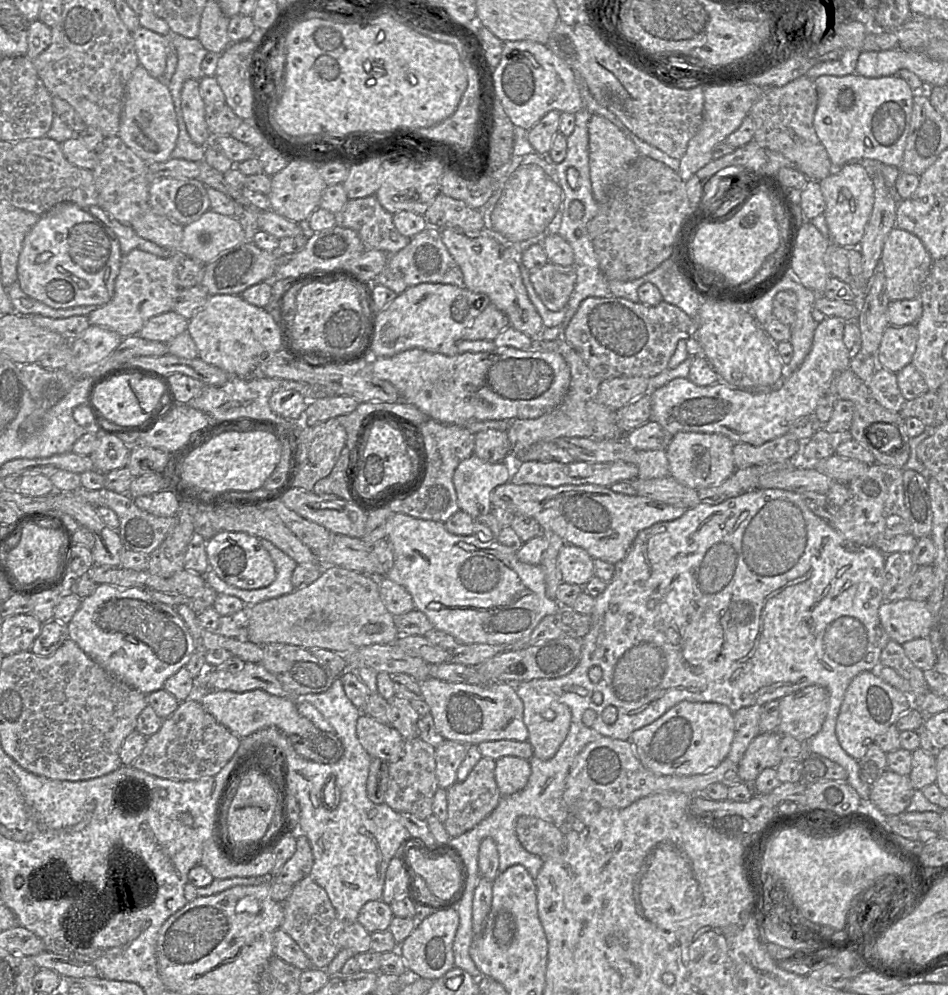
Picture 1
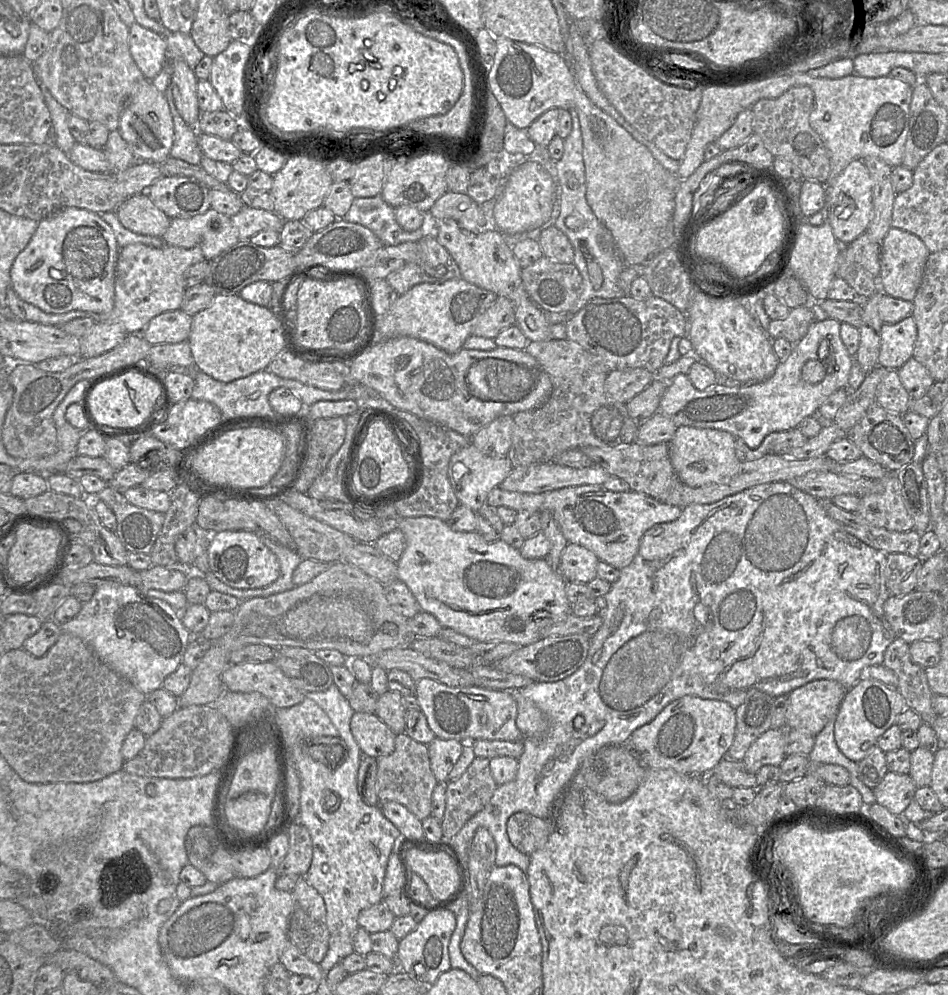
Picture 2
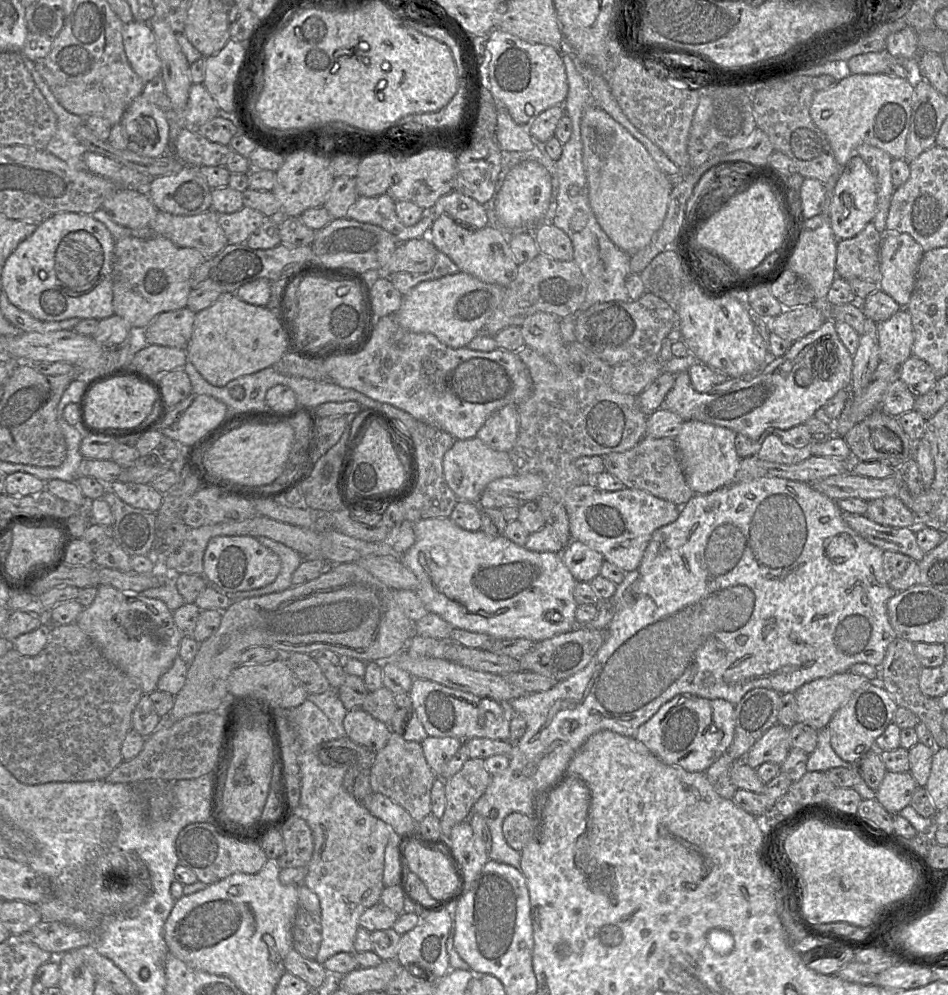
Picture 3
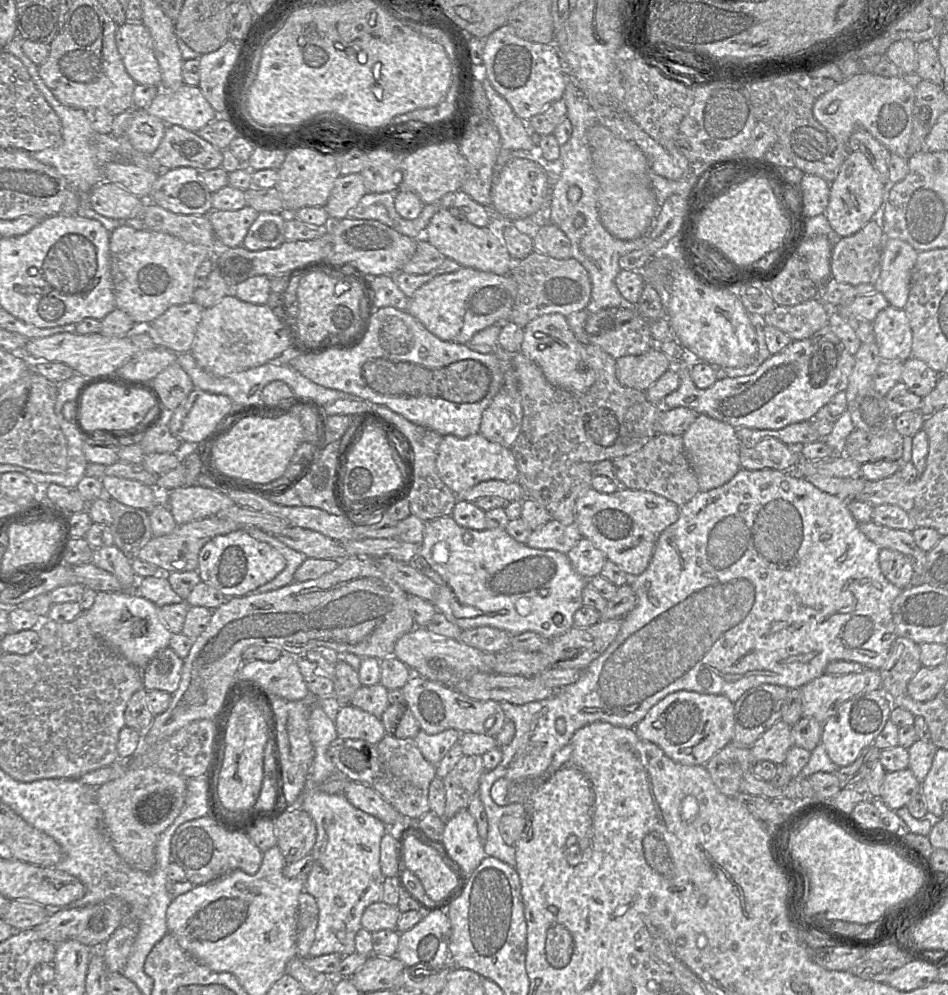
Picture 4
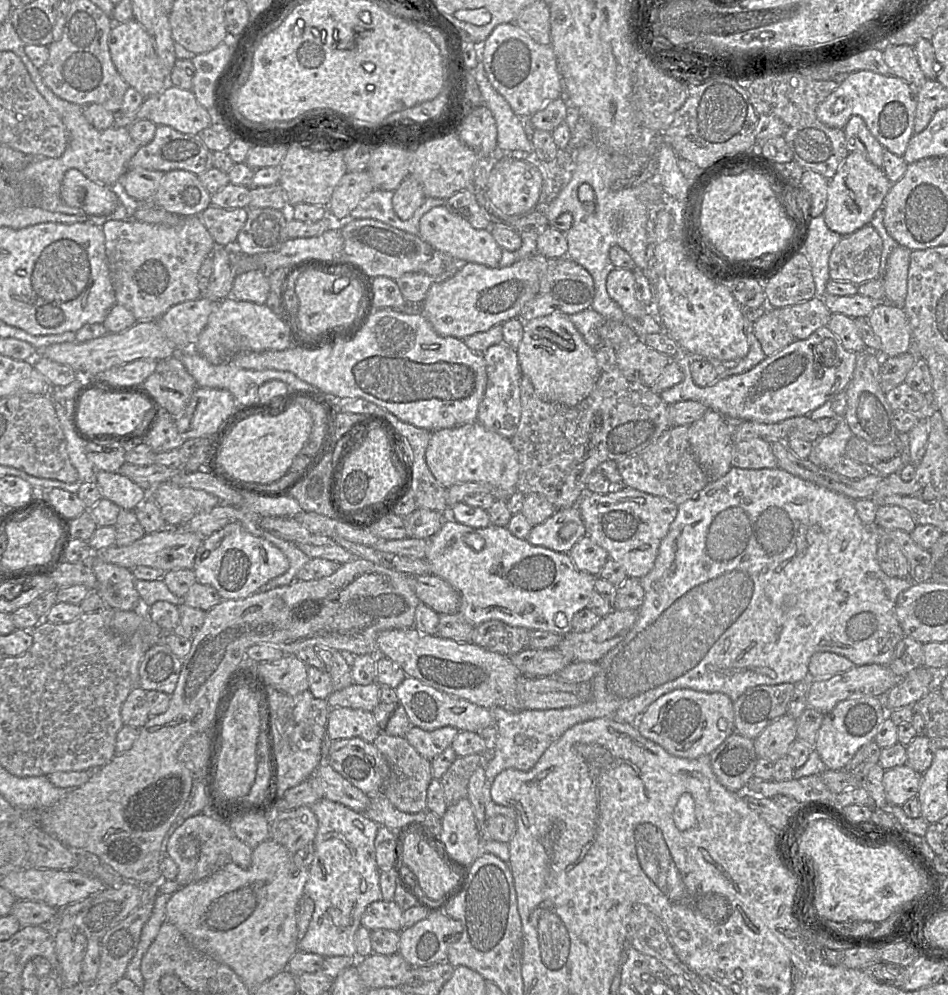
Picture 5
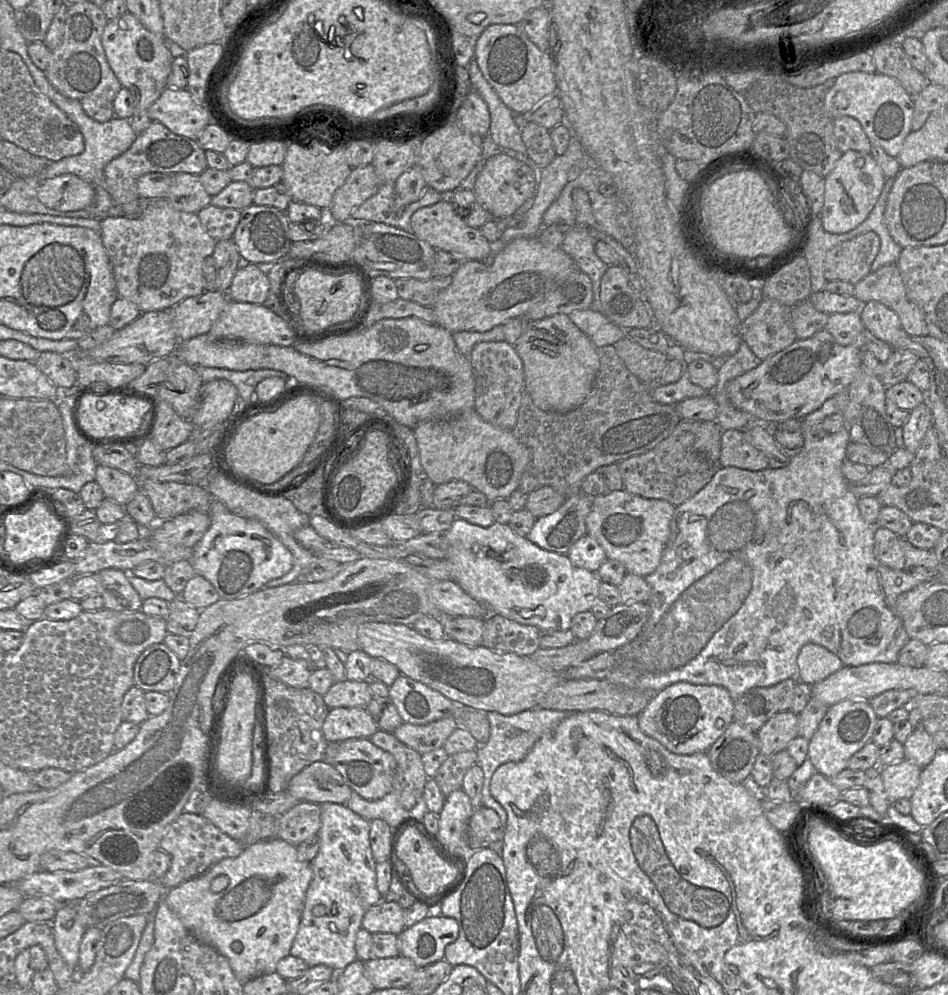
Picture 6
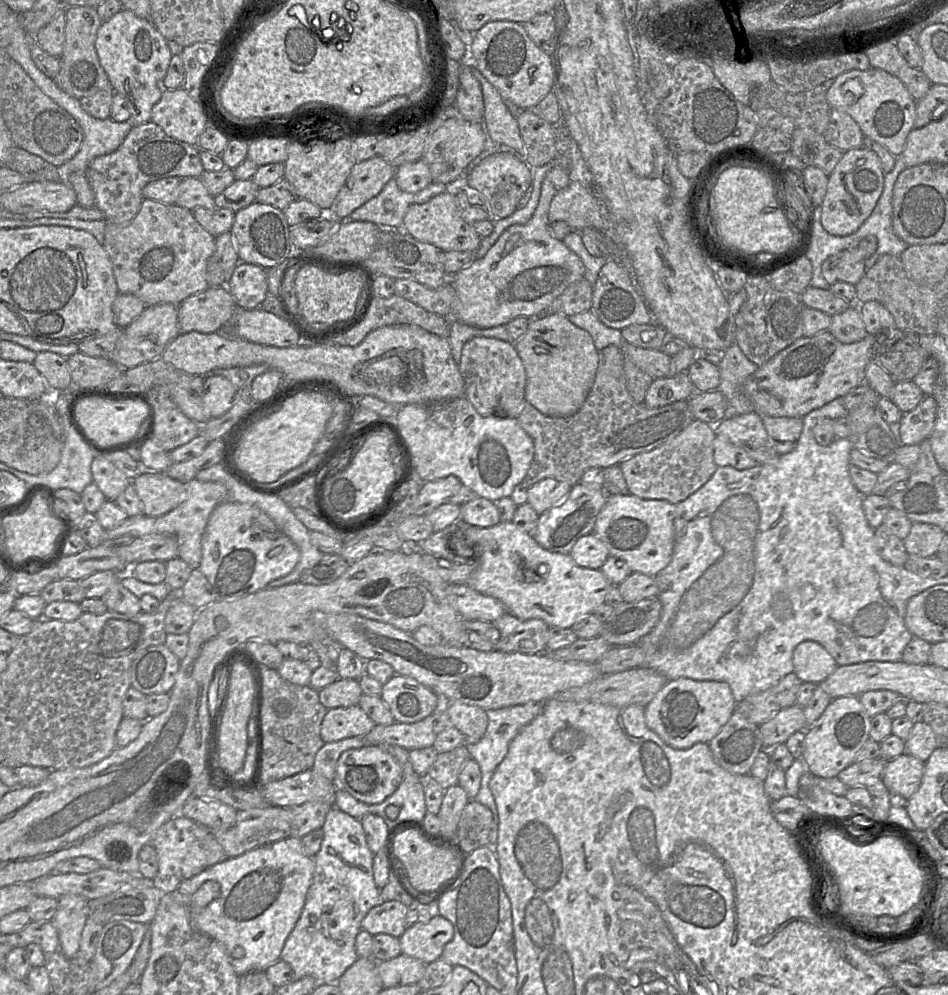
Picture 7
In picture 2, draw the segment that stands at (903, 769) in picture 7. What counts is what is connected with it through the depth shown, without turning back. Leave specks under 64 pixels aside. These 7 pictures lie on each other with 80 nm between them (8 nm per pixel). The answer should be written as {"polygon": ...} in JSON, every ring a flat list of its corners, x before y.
{"polygon":[[887,772,880,784,873,789,876,803,891,814,902,816,914,799,916,785,907,774]]}

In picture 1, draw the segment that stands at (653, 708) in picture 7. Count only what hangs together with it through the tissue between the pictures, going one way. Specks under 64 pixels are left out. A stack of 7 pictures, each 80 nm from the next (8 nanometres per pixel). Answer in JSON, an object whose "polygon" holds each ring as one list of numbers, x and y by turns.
{"polygon":[[682,701,654,722,635,730,629,741,648,770,661,775,696,775,716,767,727,757,734,731,734,713,726,705]]}

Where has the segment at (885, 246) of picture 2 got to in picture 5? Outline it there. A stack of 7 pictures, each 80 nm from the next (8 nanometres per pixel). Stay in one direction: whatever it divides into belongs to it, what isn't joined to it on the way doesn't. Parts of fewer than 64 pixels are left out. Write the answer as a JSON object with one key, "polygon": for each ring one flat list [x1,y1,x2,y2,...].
{"polygon":[[896,246,888,256,882,275,885,300,895,306,903,307,906,298,910,253,910,249]]}

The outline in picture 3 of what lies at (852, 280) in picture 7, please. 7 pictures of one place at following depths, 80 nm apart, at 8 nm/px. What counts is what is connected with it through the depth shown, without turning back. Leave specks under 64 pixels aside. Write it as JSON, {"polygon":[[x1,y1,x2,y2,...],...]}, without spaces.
{"polygon":[[868,223,856,236,838,240,836,273,843,279,858,278,872,282,880,279,880,246,884,234]]}

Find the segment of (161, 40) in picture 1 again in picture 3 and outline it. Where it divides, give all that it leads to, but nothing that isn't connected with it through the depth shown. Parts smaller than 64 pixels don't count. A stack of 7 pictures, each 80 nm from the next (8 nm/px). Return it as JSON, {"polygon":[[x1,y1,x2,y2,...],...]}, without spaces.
{"polygon":[[133,20,124,24,122,36,127,59,144,82,161,74,155,36,148,22]]}

